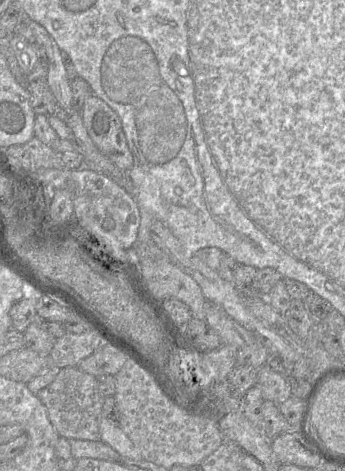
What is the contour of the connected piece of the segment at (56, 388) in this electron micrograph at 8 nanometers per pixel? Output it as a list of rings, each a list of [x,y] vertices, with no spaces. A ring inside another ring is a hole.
[[[77,366],[59,369],[51,384],[40,390],[36,397],[47,410],[48,418],[62,438],[67,440],[101,441],[99,423],[105,397],[98,388],[98,378],[81,371]]]

